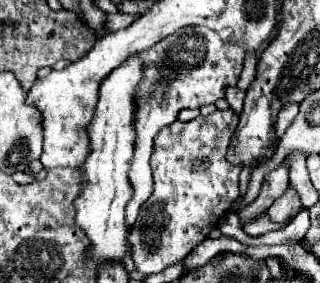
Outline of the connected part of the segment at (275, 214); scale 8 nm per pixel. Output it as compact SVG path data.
M288 185L286 195L278 197L274 201L274 205L268 209L268 215L270 215L270 221L274 221L274 223L288 223L300 211L304 211L302 199L300 199L298 191L292 185Z

